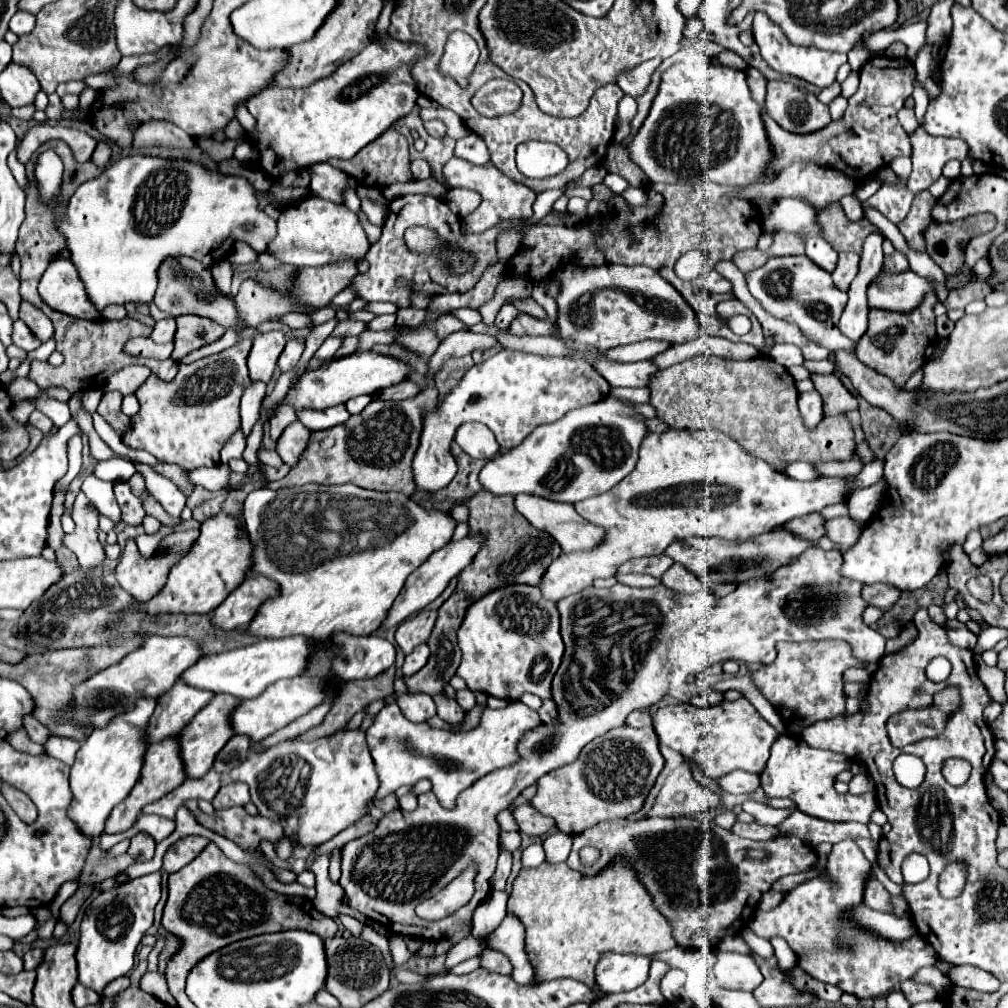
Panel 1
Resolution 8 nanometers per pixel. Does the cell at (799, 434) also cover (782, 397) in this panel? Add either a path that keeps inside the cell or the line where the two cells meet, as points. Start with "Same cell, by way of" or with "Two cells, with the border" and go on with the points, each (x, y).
Same cell, by way of (792, 399)

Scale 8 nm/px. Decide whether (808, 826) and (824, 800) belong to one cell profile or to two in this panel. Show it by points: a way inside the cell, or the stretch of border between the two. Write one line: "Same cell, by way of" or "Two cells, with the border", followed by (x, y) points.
Two cells, with the border (796, 809), (802, 811), (803, 813), (806, 813), (807, 815), (812, 815), (813, 817), (827, 820), (828, 822), (859, 822), (867, 824)

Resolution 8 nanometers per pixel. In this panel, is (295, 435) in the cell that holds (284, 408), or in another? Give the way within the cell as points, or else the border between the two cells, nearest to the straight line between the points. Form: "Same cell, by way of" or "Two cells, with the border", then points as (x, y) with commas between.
Two cells, with the border (276, 441), (281, 436), (281, 433), (283, 433), (283, 431), (289, 425), (291, 425), (291, 423), (294, 423), (298, 418)

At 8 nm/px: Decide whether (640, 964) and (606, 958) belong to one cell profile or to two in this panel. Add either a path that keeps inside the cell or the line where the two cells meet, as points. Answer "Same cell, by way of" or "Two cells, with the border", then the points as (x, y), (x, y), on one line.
Same cell, by way of (623, 961)

